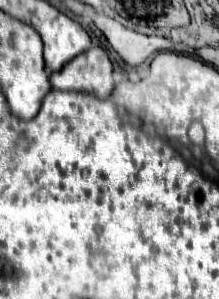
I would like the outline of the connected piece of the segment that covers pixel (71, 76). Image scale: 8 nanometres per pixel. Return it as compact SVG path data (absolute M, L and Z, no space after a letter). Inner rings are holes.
M88 48L88 52L82 52L62 70L54 72L50 82L56 90L74 90L96 98L110 98L114 90L112 62L102 48Z

